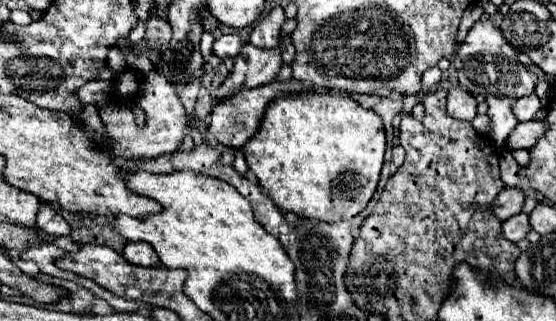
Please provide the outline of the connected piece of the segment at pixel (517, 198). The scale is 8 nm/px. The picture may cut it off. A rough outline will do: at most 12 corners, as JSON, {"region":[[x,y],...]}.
{"region":[[505,187],[493,201],[493,213],[507,221],[521,213],[525,193]]}

